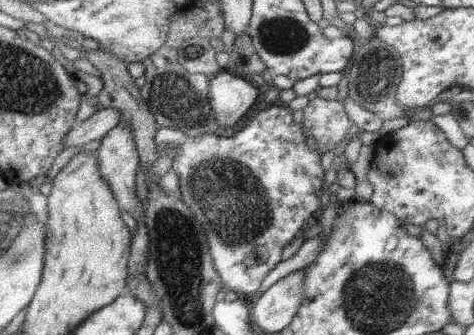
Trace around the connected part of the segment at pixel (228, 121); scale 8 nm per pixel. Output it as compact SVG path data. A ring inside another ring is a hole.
M222 70L210 79L211 107L217 124L233 128L259 98L259 87L244 77Z

